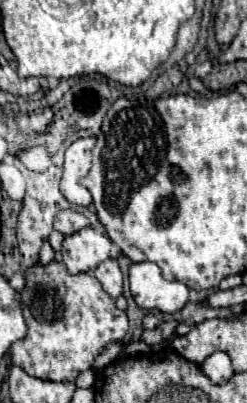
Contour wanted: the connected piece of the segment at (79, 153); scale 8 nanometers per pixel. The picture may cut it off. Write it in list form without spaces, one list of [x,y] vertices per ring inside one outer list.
[[[80,138],[66,150],[64,178],[60,182],[60,190],[64,190],[64,196],[72,204],[80,204],[80,206],[90,206],[92,204],[90,192],[80,186],[80,180],[88,174],[88,170],[92,166],[92,162],[90,162],[92,148],[94,148],[92,138]]]

